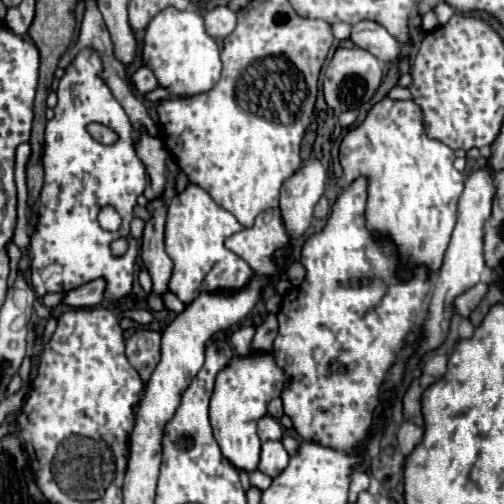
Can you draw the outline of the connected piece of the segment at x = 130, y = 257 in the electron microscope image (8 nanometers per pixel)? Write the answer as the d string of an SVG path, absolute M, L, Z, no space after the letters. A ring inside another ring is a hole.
M84 48L72 64L66 68L64 76L60 78L58 86L58 104L54 108L54 120L46 124L46 142L44 142L44 188L40 194L40 222L36 230L30 236L30 248L32 248L32 262L30 262L30 272L32 272L32 288L36 290L38 296L44 296L48 292L70 292L82 284L88 284L96 278L104 278L106 290L104 298L110 302L122 300L132 292L132 282L134 282L134 264L138 258L138 242L128 240L128 250L124 256L114 256L110 244L116 238L128 238L130 236L130 220L134 220L134 206L138 196L146 188L146 166L136 154L136 144L134 144L134 132L132 124L124 112L124 108L118 104L118 100L112 96L112 90L108 88L106 80L102 78L102 58L94 48ZM98 122L108 128L112 128L118 134L118 140L110 146L96 142L90 132L88 124ZM104 206L116 208L116 212L122 218L122 226L118 232L108 232L102 230L98 224L98 212ZM50 264L62 266L60 274L52 274L48 280L42 280L42 270L48 268Z

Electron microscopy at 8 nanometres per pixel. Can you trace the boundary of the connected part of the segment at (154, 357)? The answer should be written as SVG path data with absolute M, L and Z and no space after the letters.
M138 328L126 340L126 356L130 364L138 370L140 378L148 382L152 370L160 360L160 334Z

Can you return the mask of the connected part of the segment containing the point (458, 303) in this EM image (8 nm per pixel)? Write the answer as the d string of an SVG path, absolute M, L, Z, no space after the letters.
M480 282L480 284L472 286L470 290L466 290L464 294L460 294L460 296L454 300L454 312L460 314L460 316L464 316L464 318L468 318L470 312L472 312L472 310L478 306L478 302L484 298L486 290L488 290L488 286Z

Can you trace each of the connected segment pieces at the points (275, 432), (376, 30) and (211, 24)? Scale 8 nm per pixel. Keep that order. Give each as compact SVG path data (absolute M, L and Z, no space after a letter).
M270 414L262 416L258 420L258 436L260 436L262 442L266 442L266 440L282 440L282 428L280 428L278 420L272 418Z
M362 20L362 22L354 24L350 40L358 48L372 52L382 62L392 62L400 54L398 40L394 36L390 36L384 26L376 24L372 20Z
M216 6L214 10L206 12L204 24L210 36L216 36L218 40L222 40L236 28L236 12L230 10L228 6Z

